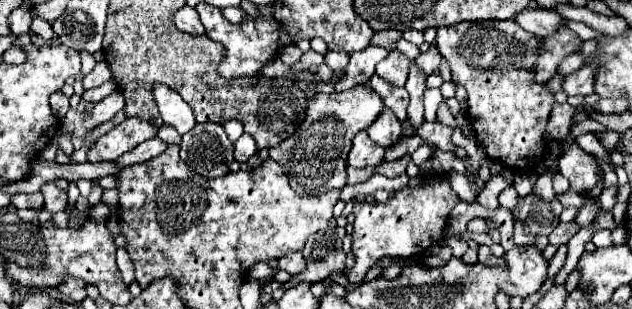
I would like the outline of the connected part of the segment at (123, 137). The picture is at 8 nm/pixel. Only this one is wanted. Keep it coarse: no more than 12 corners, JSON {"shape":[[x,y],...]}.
{"shape":[[126,118],[88,150],[91,163],[112,161],[148,138],[156,128]]}

